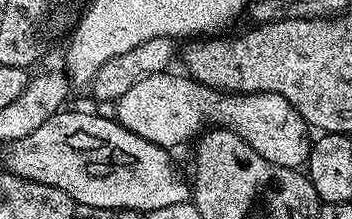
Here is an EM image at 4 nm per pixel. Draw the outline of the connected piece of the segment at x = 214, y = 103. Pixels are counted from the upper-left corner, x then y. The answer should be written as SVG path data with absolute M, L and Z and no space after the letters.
M171 70L154 72L125 90L117 102L117 119L124 128L168 150L175 150L178 144L185 143L190 136L198 137L204 130L227 128L253 146L261 158L277 166L299 170L306 165L313 143L312 133L301 114L297 114L297 110L281 94L223 92L186 74L174 76L173 73Z

